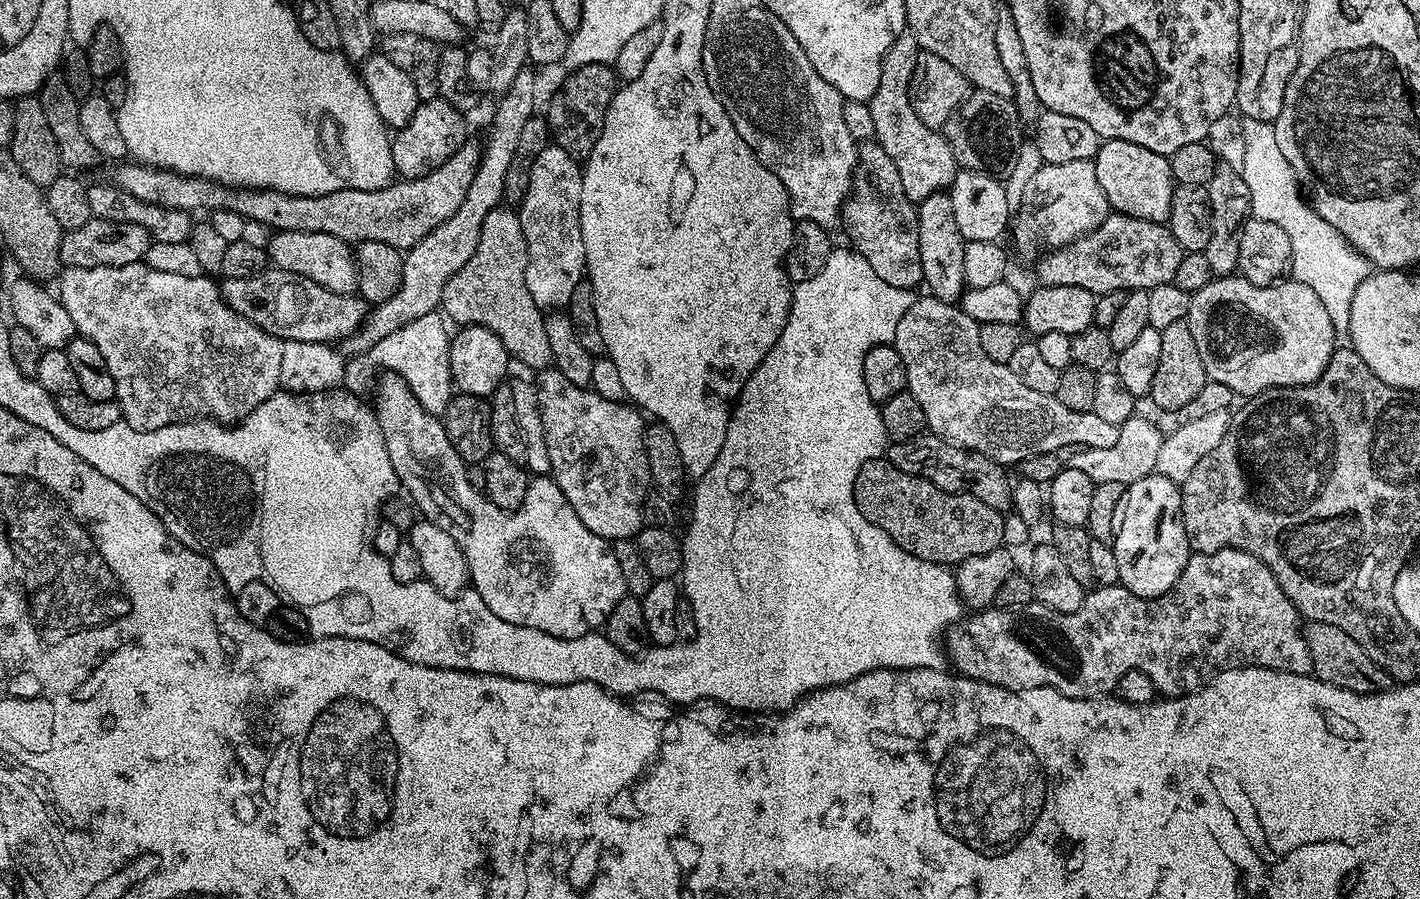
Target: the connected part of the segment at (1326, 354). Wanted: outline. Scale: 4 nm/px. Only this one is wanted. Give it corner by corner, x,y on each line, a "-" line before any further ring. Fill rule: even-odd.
1233,274
1230,276
1221,276
1209,280
1206,286
1202,286
1202,290
1191,293
1192,301
1190,302
1190,310
1187,314
1187,322
1190,326
1190,334
1194,337
1194,342
1198,346
1198,354
1202,358
1202,366
1206,370
1209,380
1214,382
1222,382
1222,386
1230,386
1230,390
1240,398
1256,396
1259,392
1265,392
1271,388
1289,388
1290,386
1306,386
1310,382
1314,382
1322,374
1322,370
1326,370
1326,366
1330,362
1333,352
1338,347
1338,333
1334,322
1330,322
1330,314
1326,314
1326,306
1322,306
1321,299
1318,294
1314,294
1314,290
1310,290
1310,286
1302,286
1302,282
1291,278
1285,278
1279,284
1271,284
1270,286
1254,286
1243,276

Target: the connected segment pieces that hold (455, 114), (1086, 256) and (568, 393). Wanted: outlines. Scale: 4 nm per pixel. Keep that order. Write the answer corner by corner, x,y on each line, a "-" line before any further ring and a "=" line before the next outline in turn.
425,100
414,110
410,122
402,126
391,137
392,157
396,167
397,177
413,180
430,174
430,170
438,170
450,154
454,154
466,143
464,136
465,113
459,112
450,102
441,100
=
1110,214
1093,232
1085,232
1065,248
1052,249
1035,268
1040,275
1039,283
1045,288
1082,286
1082,290
1097,294
1114,290
1147,290
1171,284
1184,254
1167,224
=
555,366
537,371
534,380
546,450
550,450
550,475
566,494
566,502
603,540
633,539
644,524
644,500
652,478
644,445
646,420
641,409
628,402
602,398
591,387
574,386

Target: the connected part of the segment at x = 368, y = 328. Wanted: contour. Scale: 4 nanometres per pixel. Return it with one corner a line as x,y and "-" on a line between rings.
525,66
518,70
518,78
514,78
510,90
499,93
497,100
500,101
497,102
496,113
492,116
492,129
489,130
488,137
482,140
482,151
474,182
470,182
462,204
452,217
442,222
442,226
430,230
430,234
426,234
422,242
403,253
402,282
398,290
369,311
358,331
339,341
338,351
341,356
360,356
370,351
376,343
382,342
388,334
402,329
416,318
435,313
441,307
440,299
446,282
454,274
458,274
458,270
462,270
462,266
470,262
474,250
478,250
478,238
482,234
482,222
486,222
486,214
501,207
504,200
506,170
510,170
514,150
518,150
518,134
522,134
522,126
526,126
526,122
538,108
534,98
534,78
533,69

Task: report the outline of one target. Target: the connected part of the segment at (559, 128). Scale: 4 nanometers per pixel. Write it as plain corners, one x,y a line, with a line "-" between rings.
591,64
569,71
561,89
546,105
548,131
554,143
566,150
566,154
587,158
604,132
606,110
612,106
612,95
617,87
618,77
609,65

